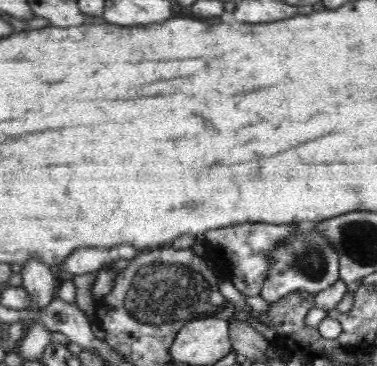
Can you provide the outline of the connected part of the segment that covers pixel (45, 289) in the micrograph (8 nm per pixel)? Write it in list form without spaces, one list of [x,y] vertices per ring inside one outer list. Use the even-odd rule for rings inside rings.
[[[35,257],[23,264],[22,286],[30,298],[30,305],[27,309],[36,311],[37,308],[45,307],[57,297],[54,291],[58,283],[54,271],[54,268],[44,265]]]

